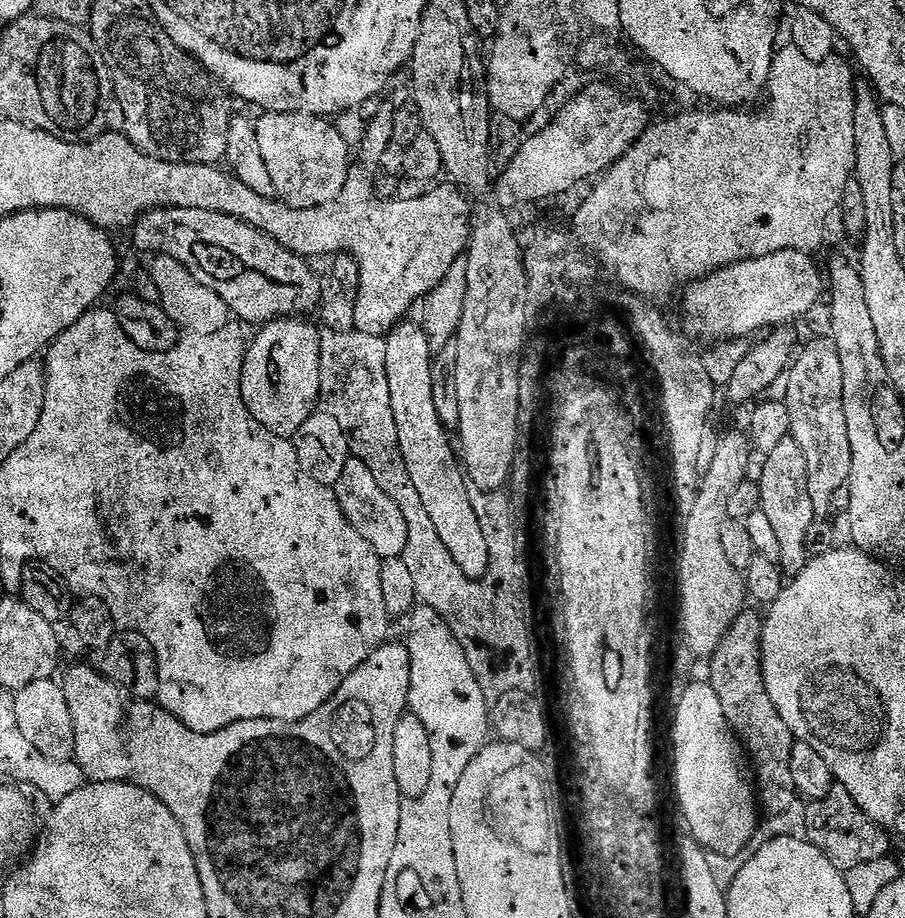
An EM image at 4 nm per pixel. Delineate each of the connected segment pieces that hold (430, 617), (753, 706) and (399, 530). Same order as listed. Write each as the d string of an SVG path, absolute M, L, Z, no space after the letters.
M416 606L406 616L410 662L407 711L415 715L428 735L430 786L428 796L450 796L470 762L490 740L490 708L480 704L480 724L476 724L476 696L482 693L459 644L445 621L430 607Z
M751 610L741 612L709 657L706 680L714 694L718 695L728 725L747 754L752 767L754 791L763 815L765 812L768 816L784 816L798 801L794 776L789 768L796 739L766 694L760 660L762 628L763 617L760 614Z
M355 458L345 462L342 476L334 487L336 501L340 504L342 514L347 518L348 524L354 526L354 530L374 550L374 554L381 561L386 559L398 559L405 555L408 548L408 531L410 525L404 517L404 508L394 503L392 497L380 489L371 470Z

